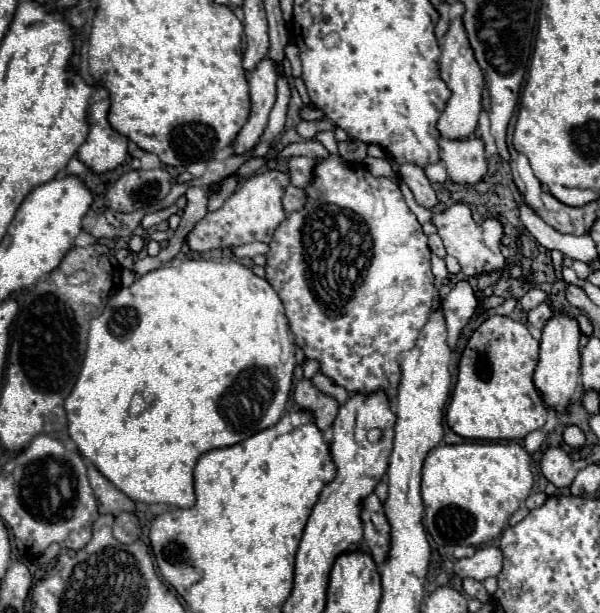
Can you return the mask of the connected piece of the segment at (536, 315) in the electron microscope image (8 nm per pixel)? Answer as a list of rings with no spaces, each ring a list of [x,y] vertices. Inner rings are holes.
[[[543,302],[543,304],[535,306],[533,310],[529,310],[527,320],[529,320],[529,324],[531,324],[531,326],[535,326],[535,328],[539,328],[539,330],[541,330],[543,329],[543,324],[545,324],[551,316],[553,316],[553,310],[549,308],[549,304],[547,304],[547,302]]]

